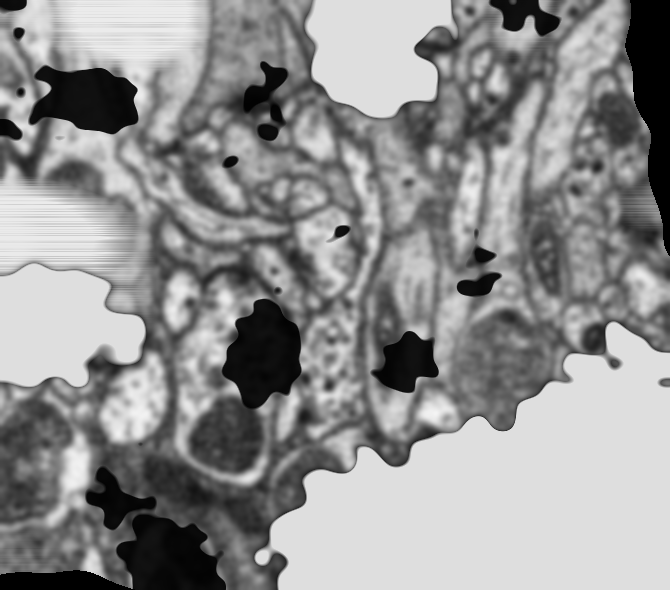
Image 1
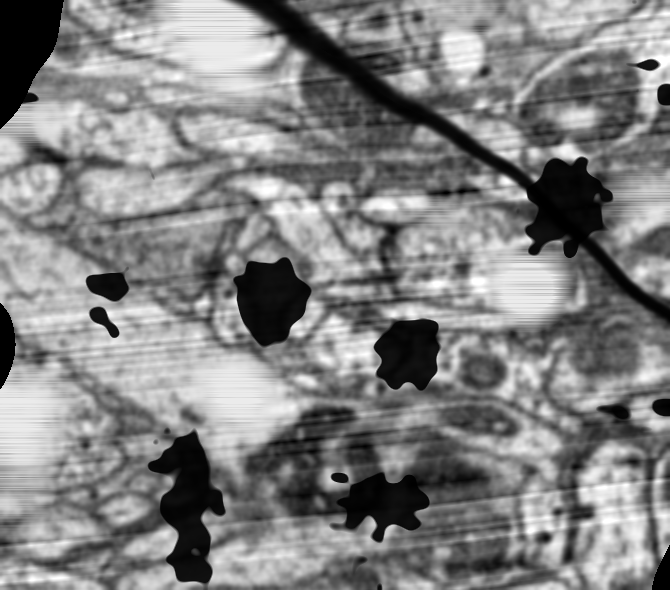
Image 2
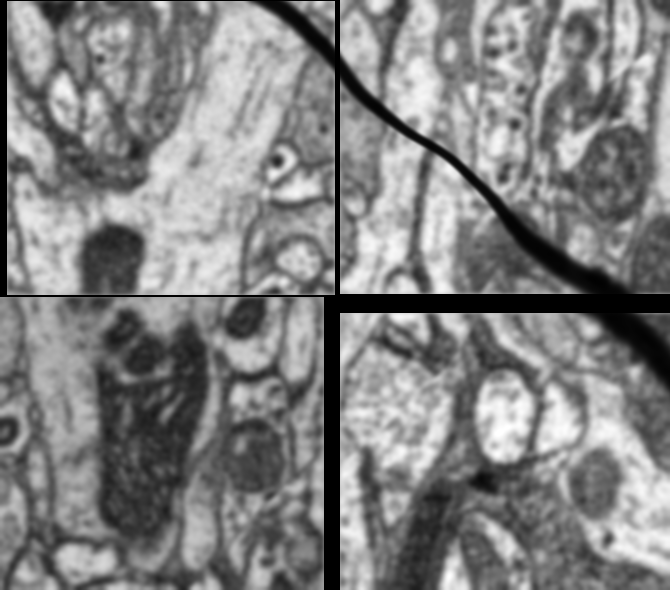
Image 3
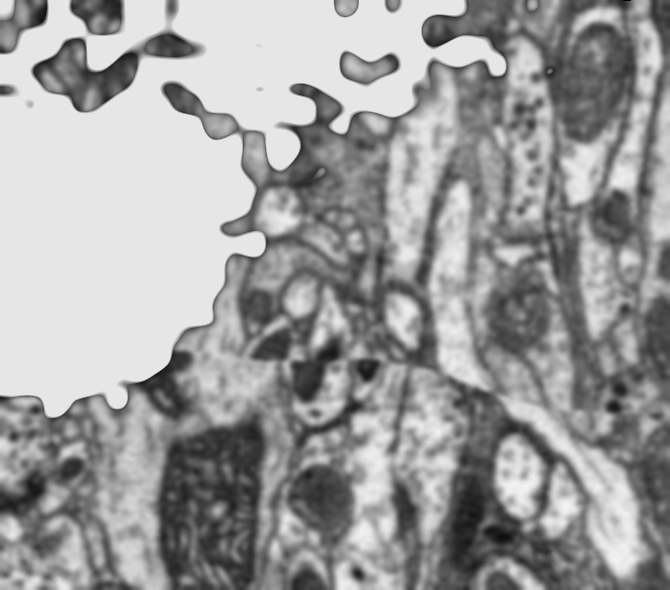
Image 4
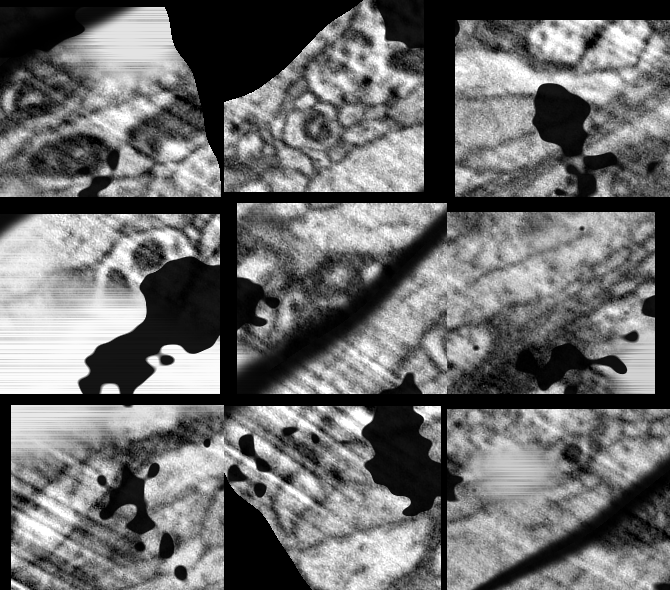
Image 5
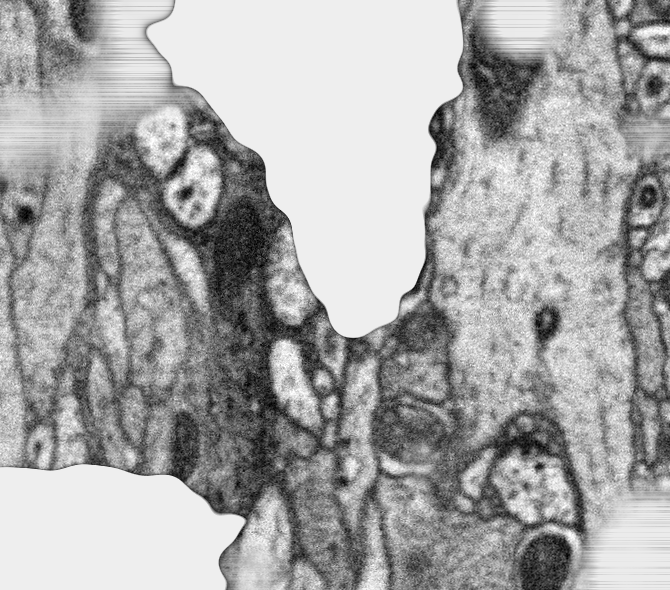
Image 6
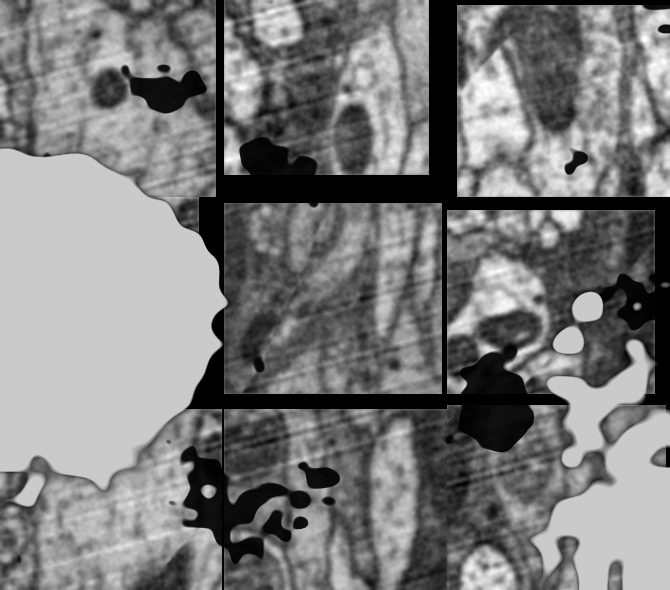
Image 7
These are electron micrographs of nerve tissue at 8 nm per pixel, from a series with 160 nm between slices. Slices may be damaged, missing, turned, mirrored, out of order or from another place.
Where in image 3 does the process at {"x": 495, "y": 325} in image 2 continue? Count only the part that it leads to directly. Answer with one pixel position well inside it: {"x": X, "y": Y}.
{"x": 295, "y": 363}

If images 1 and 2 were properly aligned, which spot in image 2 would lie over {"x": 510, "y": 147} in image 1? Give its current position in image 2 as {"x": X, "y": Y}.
{"x": 232, "y": 526}

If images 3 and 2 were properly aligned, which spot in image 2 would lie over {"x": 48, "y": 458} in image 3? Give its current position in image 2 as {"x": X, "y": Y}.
{"x": 435, "y": 578}

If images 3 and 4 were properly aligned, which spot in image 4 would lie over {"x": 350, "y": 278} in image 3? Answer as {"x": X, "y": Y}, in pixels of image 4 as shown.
{"x": 354, "y": 325}

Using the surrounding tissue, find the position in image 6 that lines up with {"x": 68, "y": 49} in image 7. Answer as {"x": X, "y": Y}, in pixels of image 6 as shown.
{"x": 584, "y": 360}

